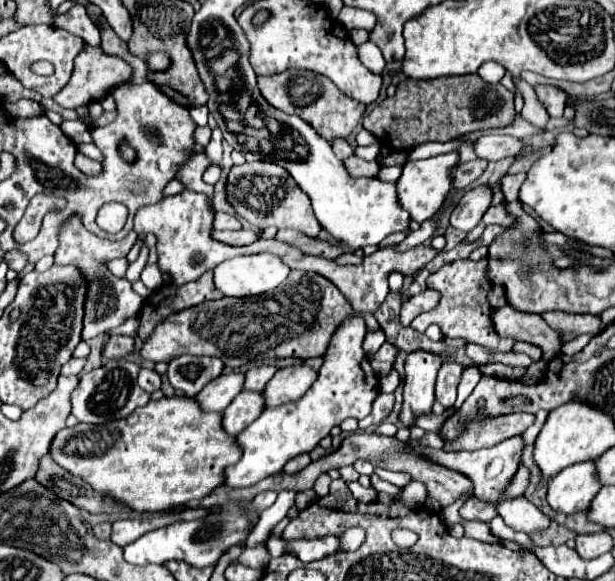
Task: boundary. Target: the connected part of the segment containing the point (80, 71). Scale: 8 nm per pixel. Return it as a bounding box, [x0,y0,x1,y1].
[53,45,131,109]

